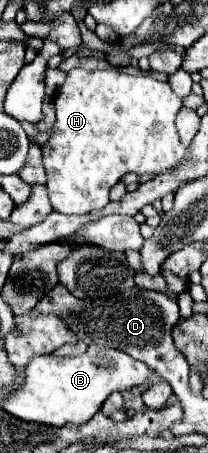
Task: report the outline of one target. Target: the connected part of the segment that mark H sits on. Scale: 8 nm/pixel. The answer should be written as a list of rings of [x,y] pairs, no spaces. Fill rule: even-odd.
[[[72,69],[54,103],[56,123],[48,141],[42,145],[42,165],[48,177],[48,199],[52,209],[58,213],[82,215],[94,209],[102,209],[110,201],[110,187],[116,185],[124,173],[132,171],[136,175],[158,175],[166,169],[178,167],[182,157],[186,155],[186,147],[180,143],[174,125],[176,113],[182,109],[182,99],[166,81],[156,81],[148,75],[128,75],[118,69]]]

